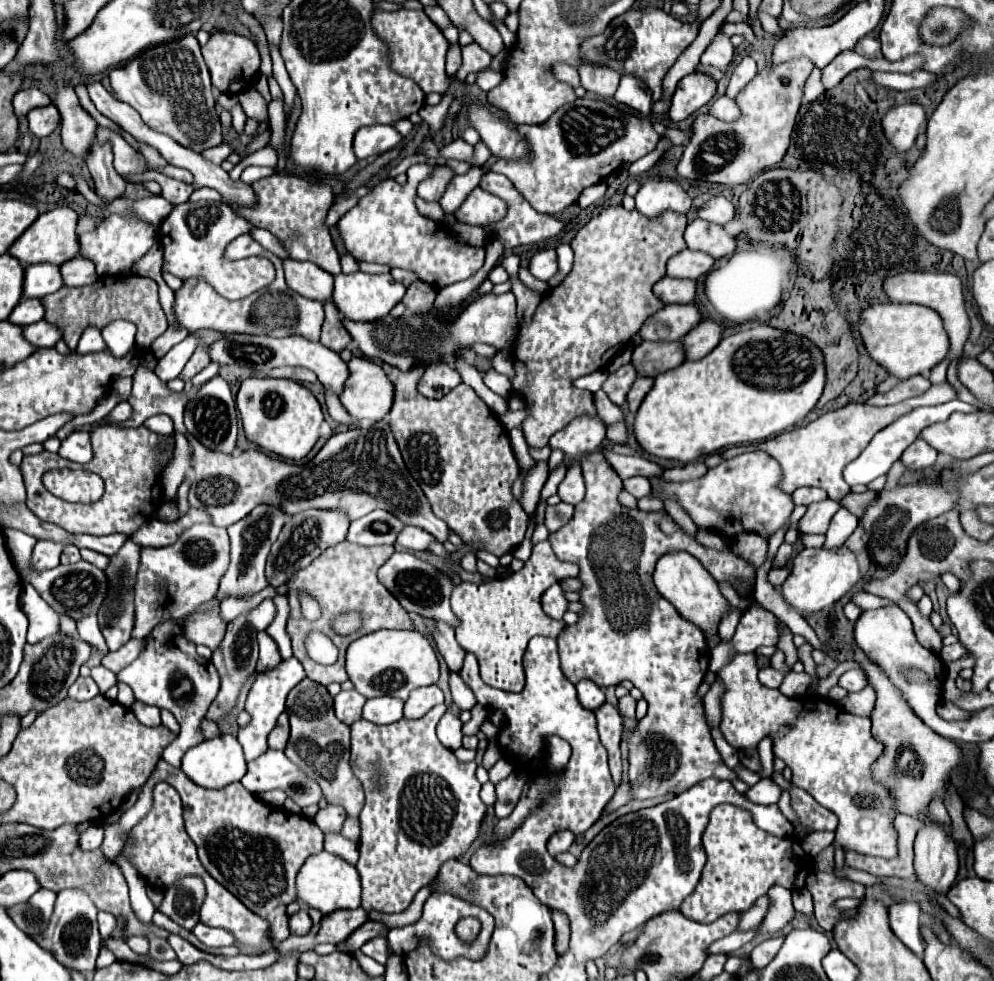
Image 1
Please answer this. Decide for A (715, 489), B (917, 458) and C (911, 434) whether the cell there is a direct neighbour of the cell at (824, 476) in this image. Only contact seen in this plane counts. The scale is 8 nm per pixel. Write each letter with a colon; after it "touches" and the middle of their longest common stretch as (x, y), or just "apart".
A: touches (778, 465)
B: apart
C: touches (883, 429)

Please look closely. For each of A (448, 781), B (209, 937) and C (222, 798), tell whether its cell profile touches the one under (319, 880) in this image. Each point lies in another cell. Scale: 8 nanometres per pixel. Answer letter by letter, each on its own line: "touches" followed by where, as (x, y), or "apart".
A: touches (360, 883)
B: apart
C: touches (298, 872)

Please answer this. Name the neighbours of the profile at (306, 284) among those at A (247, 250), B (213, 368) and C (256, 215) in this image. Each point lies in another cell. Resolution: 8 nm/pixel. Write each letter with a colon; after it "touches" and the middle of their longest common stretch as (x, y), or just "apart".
A: touches (295, 291)
B: apart
C: touches (315, 264)

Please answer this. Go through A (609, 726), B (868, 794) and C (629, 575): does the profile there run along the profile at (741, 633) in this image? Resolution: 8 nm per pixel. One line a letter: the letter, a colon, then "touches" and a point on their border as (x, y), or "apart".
A: apart
B: touches (730, 658)
C: touches (708, 659)

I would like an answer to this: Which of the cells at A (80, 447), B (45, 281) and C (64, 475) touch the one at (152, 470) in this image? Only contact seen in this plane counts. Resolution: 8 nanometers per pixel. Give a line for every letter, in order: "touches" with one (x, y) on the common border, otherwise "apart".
A: touches (78, 462)
B: apart
C: touches (72, 468)

